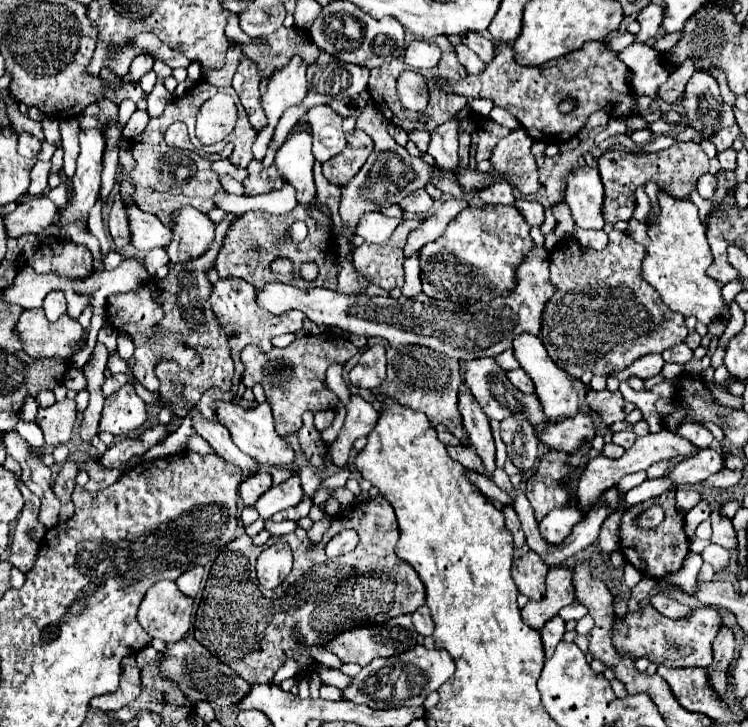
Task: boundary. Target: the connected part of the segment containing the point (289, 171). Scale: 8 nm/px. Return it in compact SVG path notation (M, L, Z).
M294 132L286 138L282 148L276 152L276 168L284 176L284 182L292 184L296 188L298 202L306 208L310 208L310 214L316 214L316 220L320 224L330 222L320 210L312 210L308 202L316 198L316 186L312 182L312 134L308 132Z

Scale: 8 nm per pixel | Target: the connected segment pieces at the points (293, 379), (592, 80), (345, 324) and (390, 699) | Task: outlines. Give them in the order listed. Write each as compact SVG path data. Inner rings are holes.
M302 336L296 338L286 348L272 348L270 352L262 352L258 346L246 346L242 350L242 364L244 364L244 386L254 388L260 384L264 388L266 400L272 406L274 424L278 436L290 436L300 430L302 426L302 414L306 410L318 412L328 410L338 404L338 396L324 388L326 370L330 364L344 362L352 358L358 352L358 348L346 340L346 338L322 338L322 336ZM288 372L288 376L286 376ZM274 378L280 378L280 386L274 388Z
M500 42L498 46L494 46L494 60L492 62L488 62L486 64L486 68L482 70L482 72L478 72L478 74L468 74L464 80L460 80L460 82L456 82L456 84L452 84L450 86L450 90L454 92L454 94L460 94L460 96L466 96L468 100L470 98L488 98L488 100L492 100L496 106L500 106L500 108L504 108L504 110L508 110L522 126L524 126L524 130L528 130L530 134L530 138L534 138L534 140L544 140L544 142L556 142L556 144L562 144L562 142L566 142L566 140L570 140L572 136L576 136L576 132L586 124L586 120L588 120L588 116L592 114L592 112L596 112L596 110L606 110L610 116L614 114L614 116L628 116L628 114L638 114L638 104L636 104L636 100L634 100L634 94L630 92L630 84L628 84L628 68L618 60L618 56L614 54L614 52L610 52L610 50L606 50L606 44L604 42L592 42L592 46L584 46L584 50L576 50L576 54L568 54L568 58L560 58L560 62L554 62L554 66L516 66L516 62L514 62L514 54L512 54L512 48L508 46L508 44L504 44L504 42ZM566 96L570 96L570 98L574 98L576 100L576 108L570 112L570 114L562 114L562 112L558 112L558 104L566 98Z
M535 246L522 260L516 272L516 290L508 296L494 298L492 302L478 302L472 306L460 306L448 300L436 300L426 294L400 300L394 298L366 298L364 294L338 294L324 288L300 290L290 284L270 282L256 288L256 302L270 314L284 314L288 310L302 310L306 318L322 326L334 326L354 336L380 336L394 348L420 344L460 362L496 356L500 350L512 348L512 338L522 332L540 334L540 314L544 314L544 302L554 294L549 280L548 254Z
M416 646L400 656L374 658L342 690L342 698L350 700L354 704L364 704L372 710L422 706L426 696L430 692L438 690L452 674L454 674L454 662L446 650L426 650L424 646Z

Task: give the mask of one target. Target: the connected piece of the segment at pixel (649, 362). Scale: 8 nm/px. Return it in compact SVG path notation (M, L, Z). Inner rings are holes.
M646 354L646 356L638 358L630 368L613 372L611 376L616 377L620 382L627 380L630 374L636 374L636 376L640 376L642 380L646 380L646 378L656 376L656 374L662 370L662 366L664 366L664 360L662 360L660 354Z

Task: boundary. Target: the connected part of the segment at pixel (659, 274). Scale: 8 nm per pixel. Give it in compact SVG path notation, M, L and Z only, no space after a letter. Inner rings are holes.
M660 190L658 192L658 218L650 220L648 218L648 238L650 244L646 246L646 256L642 260L642 280L646 280L662 298L662 302L674 310L680 312L682 316L696 316L698 322L702 324L710 324L712 320L716 320L718 316L728 318L728 308L720 296L720 286L716 286L716 282L712 282L706 276L706 268L712 264L712 254L710 254L710 246L706 242L706 226L702 224L700 216L698 216L698 208L688 200L688 198L674 198L672 194Z

